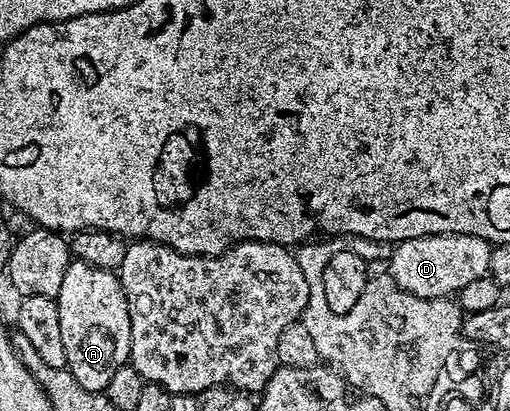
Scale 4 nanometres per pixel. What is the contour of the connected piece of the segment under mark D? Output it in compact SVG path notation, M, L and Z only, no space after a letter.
M428 235L427 237L415 237L404 239L392 248L392 255L387 259L387 271L392 275L398 286L415 297L425 299L443 299L456 296L463 285L471 281L479 281L479 277L489 275L489 262L493 247L486 239L480 239L474 235Z

